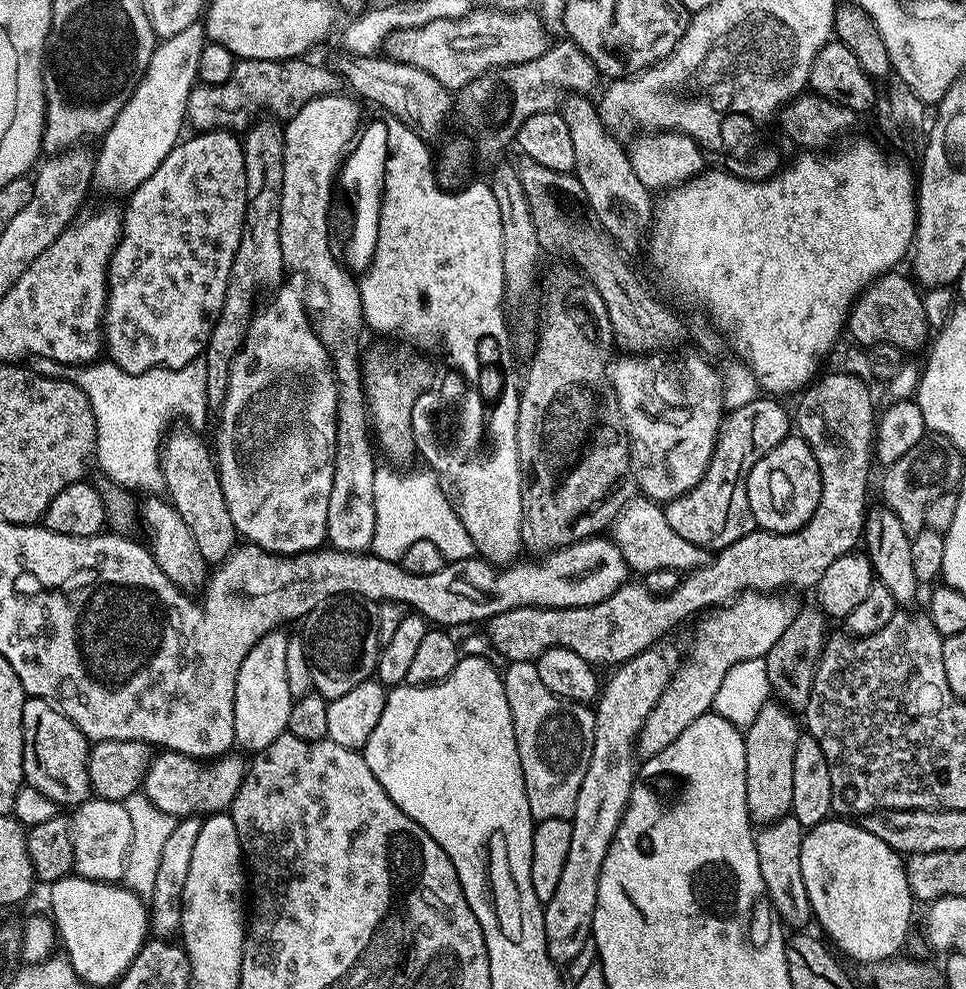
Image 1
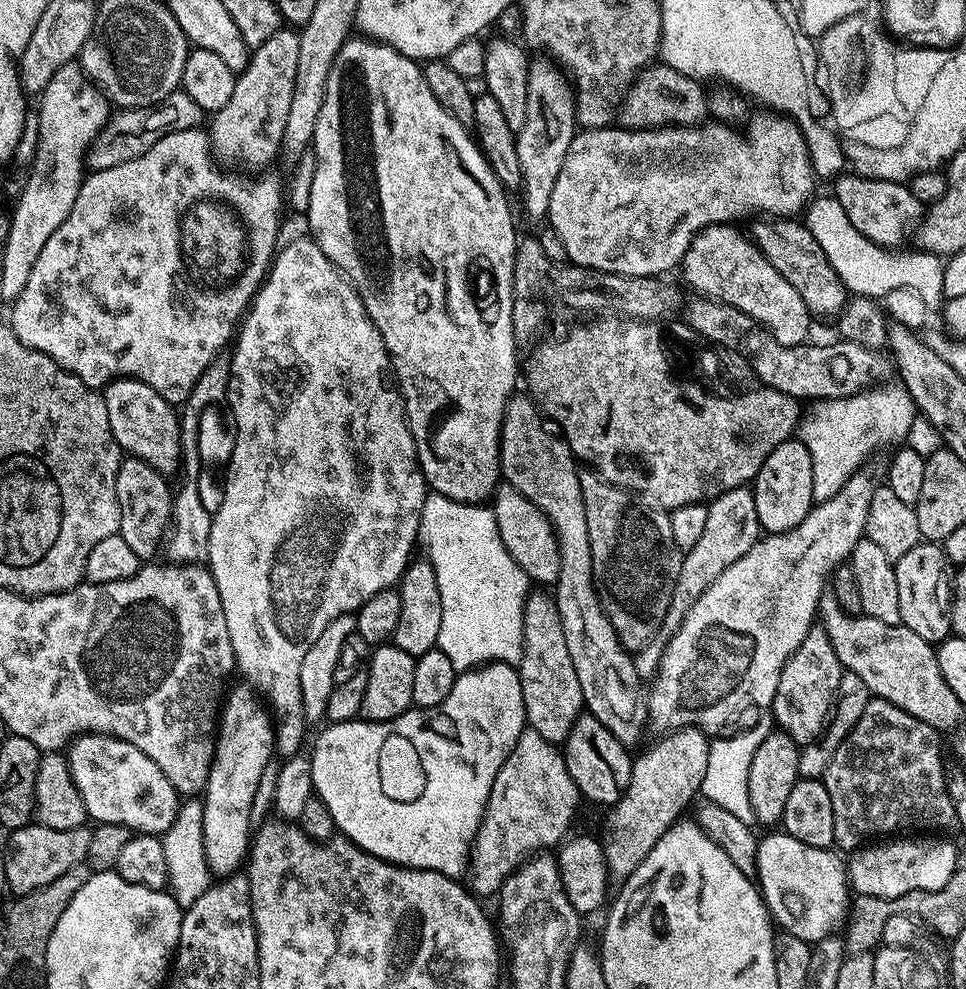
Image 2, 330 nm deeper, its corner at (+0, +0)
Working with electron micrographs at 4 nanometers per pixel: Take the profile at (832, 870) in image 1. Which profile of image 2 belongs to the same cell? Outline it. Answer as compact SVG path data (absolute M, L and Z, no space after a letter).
M772 830L769 836L761 835L756 846L756 875L758 891L762 897L763 907L768 909L769 917L780 923L785 932L798 938L815 942L833 933L838 924L845 923L850 907L850 885L845 861L835 856L835 851L827 848L806 846L806 842L798 842L798 838L788 835L783 830Z

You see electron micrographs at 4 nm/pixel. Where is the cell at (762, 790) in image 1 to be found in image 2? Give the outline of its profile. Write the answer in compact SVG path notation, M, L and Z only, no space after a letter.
M813 626L806 634L806 638L802 638L802 646L798 646L798 650L794 650L791 658L786 662L786 666L780 675L778 690L774 694L770 705L770 712L774 717L775 723L781 731L787 733L796 745L810 744L823 733L834 707L841 675L842 667L838 660L838 655L835 654L834 648L831 646L826 630L823 626Z

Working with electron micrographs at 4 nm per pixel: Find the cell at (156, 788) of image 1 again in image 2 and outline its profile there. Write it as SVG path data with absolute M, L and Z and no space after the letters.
M80 734L66 748L66 759L74 786L82 796L89 817L102 824L113 824L116 820L124 820L122 826L132 829L136 834L162 834L174 822L176 811L182 800L175 786L158 770L138 746L120 740L117 736L102 736L99 734Z

